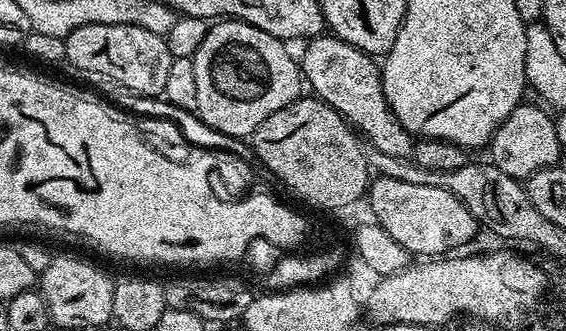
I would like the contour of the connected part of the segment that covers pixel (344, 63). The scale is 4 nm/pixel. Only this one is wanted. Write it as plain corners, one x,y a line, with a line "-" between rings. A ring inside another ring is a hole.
322,33
304,44
299,66
304,82
314,96
340,113
350,127
356,129
371,145
395,158
408,159
413,154
414,136
405,132
395,117
381,84
381,67
374,56
347,45
332,33

